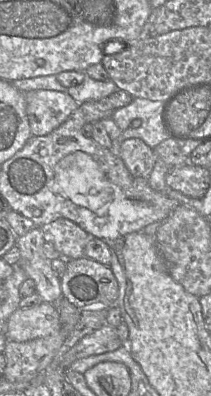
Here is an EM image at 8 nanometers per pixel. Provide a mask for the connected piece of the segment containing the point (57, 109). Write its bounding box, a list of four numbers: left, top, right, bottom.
[25,90,79,136]

